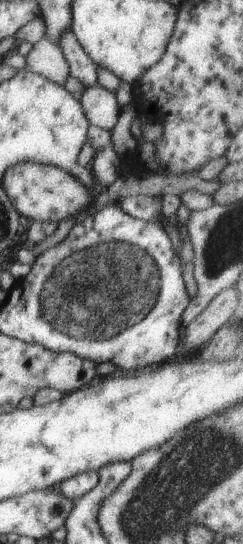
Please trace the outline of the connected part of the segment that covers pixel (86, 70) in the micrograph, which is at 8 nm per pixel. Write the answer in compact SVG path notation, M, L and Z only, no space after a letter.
M71 29L63 32L57 45L70 66L72 77L81 80L85 88L98 83L97 64L86 54Z

